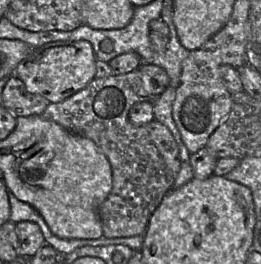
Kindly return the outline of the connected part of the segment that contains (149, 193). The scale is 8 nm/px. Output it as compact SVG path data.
M137 69L130 73L94 78L89 84L67 99L50 103L41 117L54 121L71 133L91 139L106 155L112 169L112 189L107 198L99 205L103 237L132 237L144 235L150 217L159 206L165 194L173 188L180 170L179 147L169 129L152 120L143 125L133 124L128 117L130 108L143 101L153 103L159 95L150 94L143 86L142 73Z

